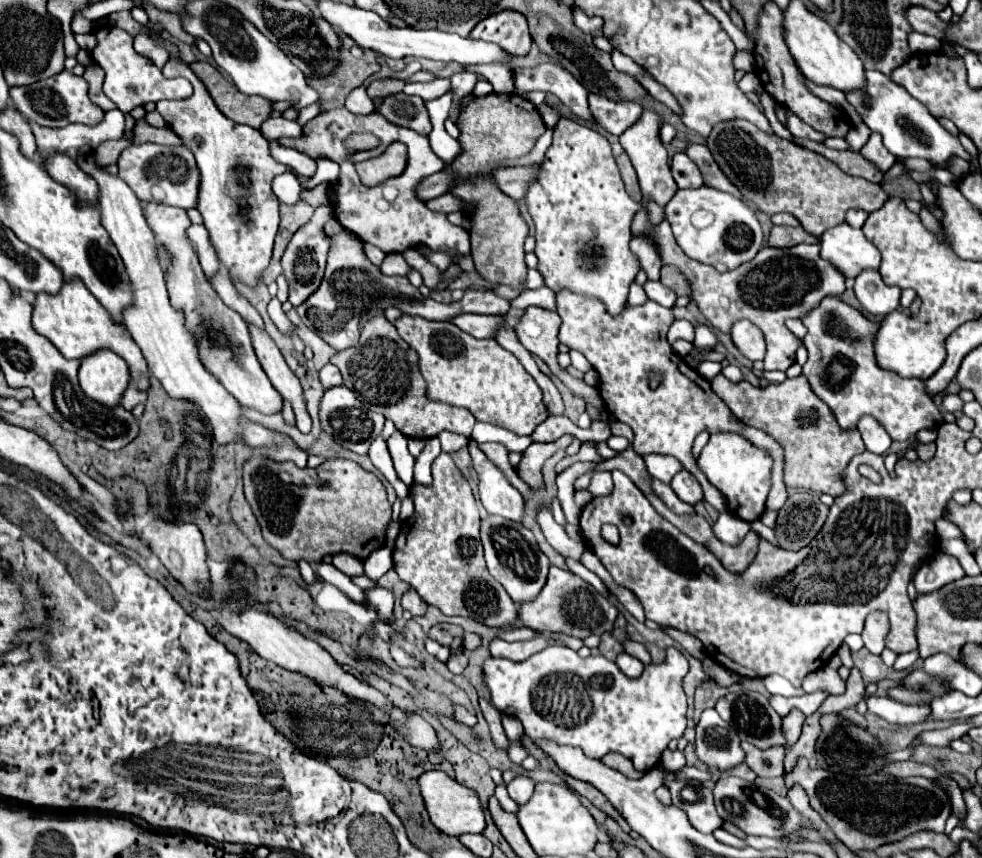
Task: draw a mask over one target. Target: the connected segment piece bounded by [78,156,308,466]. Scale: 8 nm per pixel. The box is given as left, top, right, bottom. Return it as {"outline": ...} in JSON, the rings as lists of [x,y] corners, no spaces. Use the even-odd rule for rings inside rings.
{"outline":[[[78,156],[78,164],[86,174],[90,174],[98,182],[98,188],[100,188],[98,208],[102,214],[100,222],[104,224],[106,232],[110,234],[114,246],[120,252],[120,258],[126,266],[126,272],[128,272],[130,284],[132,284],[132,294],[134,294],[132,304],[122,312],[122,322],[128,328],[128,332],[132,334],[134,342],[140,346],[150,374],[156,380],[160,380],[160,384],[172,398],[192,400],[194,404],[198,404],[204,410],[204,414],[208,416],[208,420],[214,428],[214,436],[216,436],[218,444],[238,440],[236,434],[240,434],[240,440],[244,440],[252,448],[258,448],[258,450],[278,448],[278,450],[266,452],[268,458],[274,458],[278,462],[292,460],[296,466],[306,466],[308,454],[304,450],[300,450],[288,438],[282,438],[282,434],[276,434],[274,430],[270,430],[258,422],[252,422],[244,416],[244,408],[204,368],[204,364],[198,356],[198,346],[196,346],[196,338],[192,336],[192,332],[188,332],[186,326],[176,326],[176,310],[170,304],[166,282],[162,278],[162,266],[160,266],[154,234],[144,220],[140,200],[134,196],[134,192],[128,188],[128,184],[124,180],[120,180],[118,176],[106,172],[104,166],[96,164],[94,156]]]}

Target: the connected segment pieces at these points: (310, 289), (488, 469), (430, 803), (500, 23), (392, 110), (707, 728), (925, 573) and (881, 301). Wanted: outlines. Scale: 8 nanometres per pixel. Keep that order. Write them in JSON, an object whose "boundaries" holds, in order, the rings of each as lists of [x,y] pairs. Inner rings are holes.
{"boundaries":[[[[322,205],[315,209],[312,220],[300,228],[300,232],[296,232],[282,256],[282,268],[284,268],[284,276],[290,284],[290,302],[292,306],[300,306],[308,300],[308,296],[312,296],[322,278],[324,278],[324,268],[326,268],[326,254],[328,254],[328,244],[324,244],[324,224],[334,216],[333,208],[330,205]],[[320,242],[320,244],[318,244]]],[[[472,454],[474,470],[478,474],[480,502],[488,514],[498,514],[506,520],[520,522],[524,512],[524,502],[520,492],[504,478],[504,474],[484,456]]],[[[440,770],[426,772],[424,776],[420,776],[420,790],[422,790],[424,802],[426,802],[426,810],[430,814],[430,820],[444,834],[462,836],[468,832],[480,832],[480,826],[486,826],[484,810],[482,810],[478,794],[474,790],[458,784],[456,780],[452,780],[448,774],[444,774]]],[[[498,12],[482,20],[472,32],[472,40],[484,40],[500,46],[510,56],[526,56],[532,46],[528,22],[520,12]]],[[[402,92],[394,94],[394,96],[386,96],[382,106],[376,112],[386,116],[388,120],[392,120],[394,124],[416,130],[422,136],[428,136],[432,130],[426,106],[424,106],[422,98],[418,98],[418,96],[406,96]]],[[[714,708],[704,710],[700,716],[700,722],[696,724],[696,756],[708,764],[710,768],[718,768],[718,770],[730,770],[736,764],[744,762],[744,750],[740,748],[740,738],[736,736],[736,730],[718,716],[718,712]]],[[[934,554],[918,570],[914,584],[920,594],[928,594],[928,592],[940,590],[942,586],[956,582],[964,576],[966,574],[964,574],[958,558],[948,556],[948,554]]],[[[862,270],[856,276],[854,292],[860,300],[860,304],[870,312],[878,316],[886,316],[894,312],[900,304],[900,288],[898,286],[886,286],[882,282],[882,276],[878,270]]]]}

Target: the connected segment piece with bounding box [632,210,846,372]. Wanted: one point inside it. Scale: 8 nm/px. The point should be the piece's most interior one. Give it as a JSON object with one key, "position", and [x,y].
{"position":[780,283]}

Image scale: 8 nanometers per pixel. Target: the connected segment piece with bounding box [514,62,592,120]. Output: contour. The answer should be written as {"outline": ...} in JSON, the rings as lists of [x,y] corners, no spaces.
{"outline":[[[548,62],[538,64],[534,68],[518,68],[514,74],[516,74],[514,88],[518,92],[532,92],[532,90],[552,92],[578,118],[592,120],[592,114],[588,112],[588,92],[566,68]]]}

